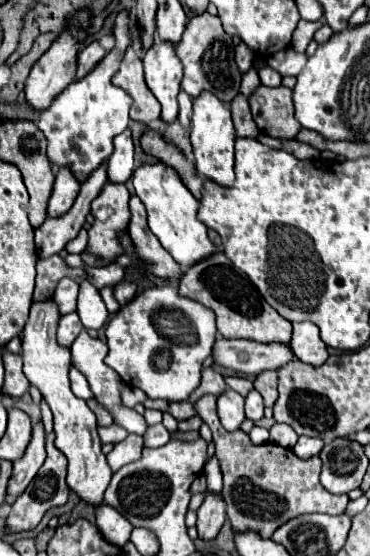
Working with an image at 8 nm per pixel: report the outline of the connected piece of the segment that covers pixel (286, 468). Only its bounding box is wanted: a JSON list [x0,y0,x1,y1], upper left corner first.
[193,394,349,538]

